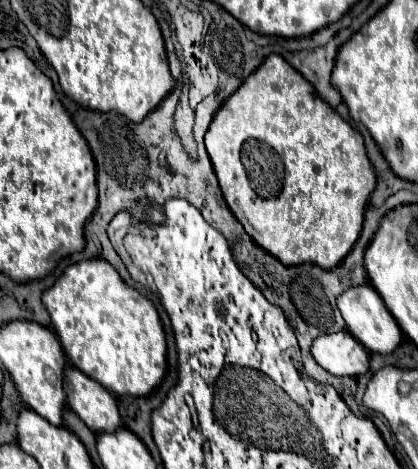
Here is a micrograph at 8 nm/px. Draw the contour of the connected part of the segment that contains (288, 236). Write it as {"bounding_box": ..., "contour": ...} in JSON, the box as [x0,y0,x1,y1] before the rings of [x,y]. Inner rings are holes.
{"bounding_box":[205,56,375,270],"contour":[[[267,56],[265,62],[241,84],[241,88],[227,98],[227,102],[219,108],[219,112],[215,114],[207,134],[205,134],[205,148],[209,152],[209,158],[213,162],[213,170],[217,174],[217,180],[219,180],[219,186],[225,194],[225,200],[227,200],[227,206],[231,208],[231,212],[235,214],[235,218],[243,224],[245,232],[261,246],[265,248],[271,256],[275,256],[277,260],[281,260],[283,264],[287,266],[295,266],[295,264],[303,264],[303,262],[311,262],[311,264],[317,264],[321,266],[323,270],[331,270],[331,268],[337,268],[343,258],[347,256],[347,252],[353,248],[355,240],[359,238],[359,232],[361,232],[361,226],[363,226],[363,212],[365,212],[365,206],[369,202],[369,196],[371,192],[375,190],[375,170],[371,166],[371,160],[367,156],[367,150],[365,150],[365,142],[363,142],[363,136],[351,128],[317,92],[315,88],[293,68],[289,66],[281,56]]]}

